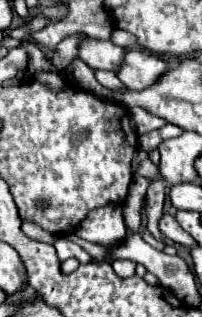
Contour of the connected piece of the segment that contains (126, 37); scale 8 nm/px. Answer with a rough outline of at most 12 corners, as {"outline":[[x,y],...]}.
{"outline":[[113,29],[110,40],[126,50],[137,43],[134,35]]}

